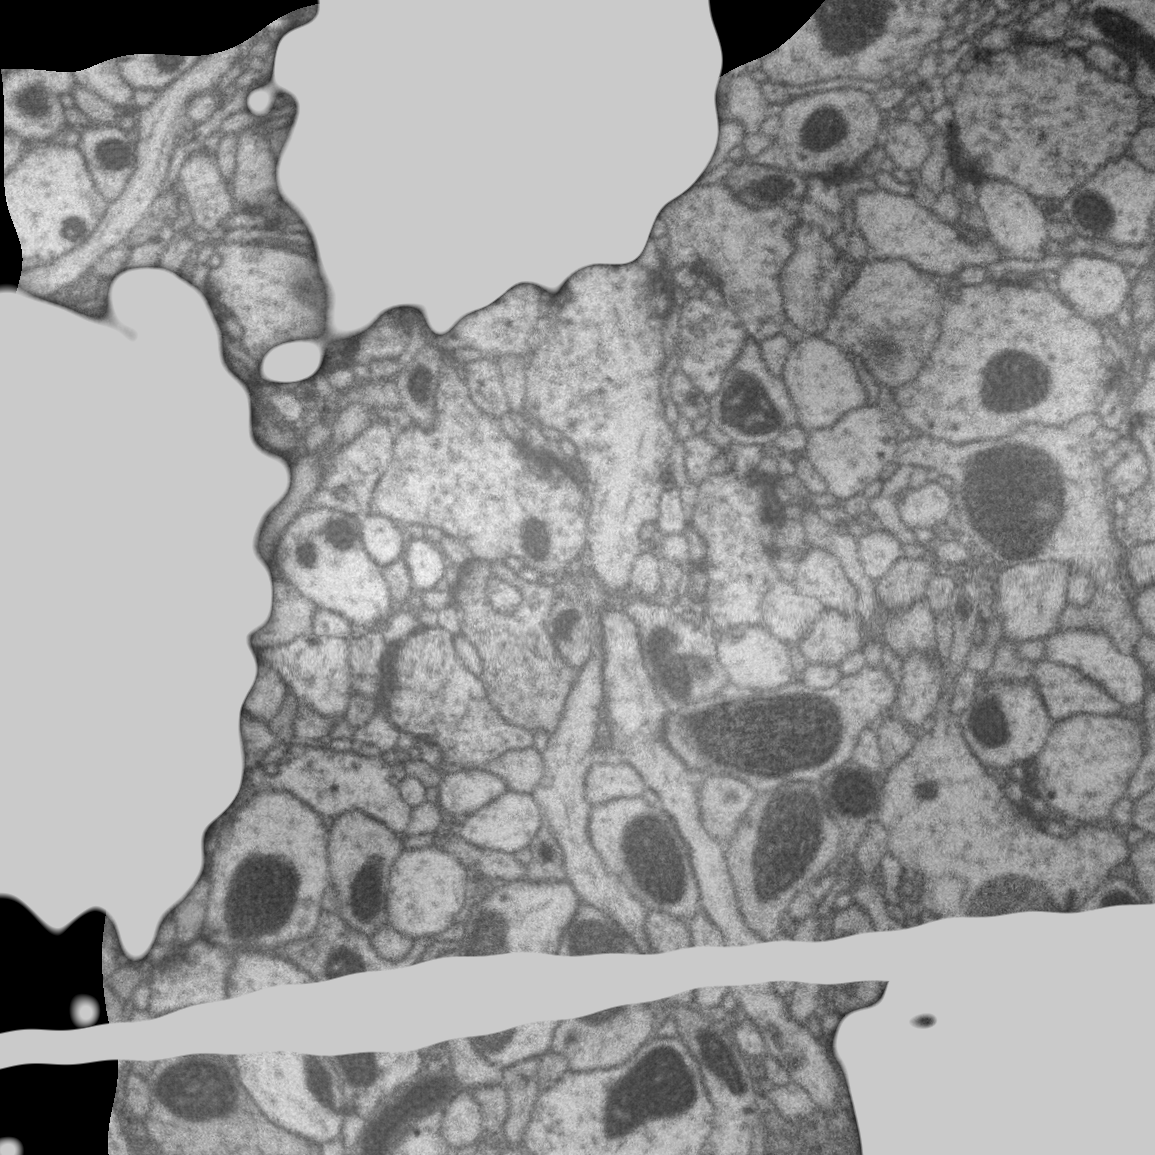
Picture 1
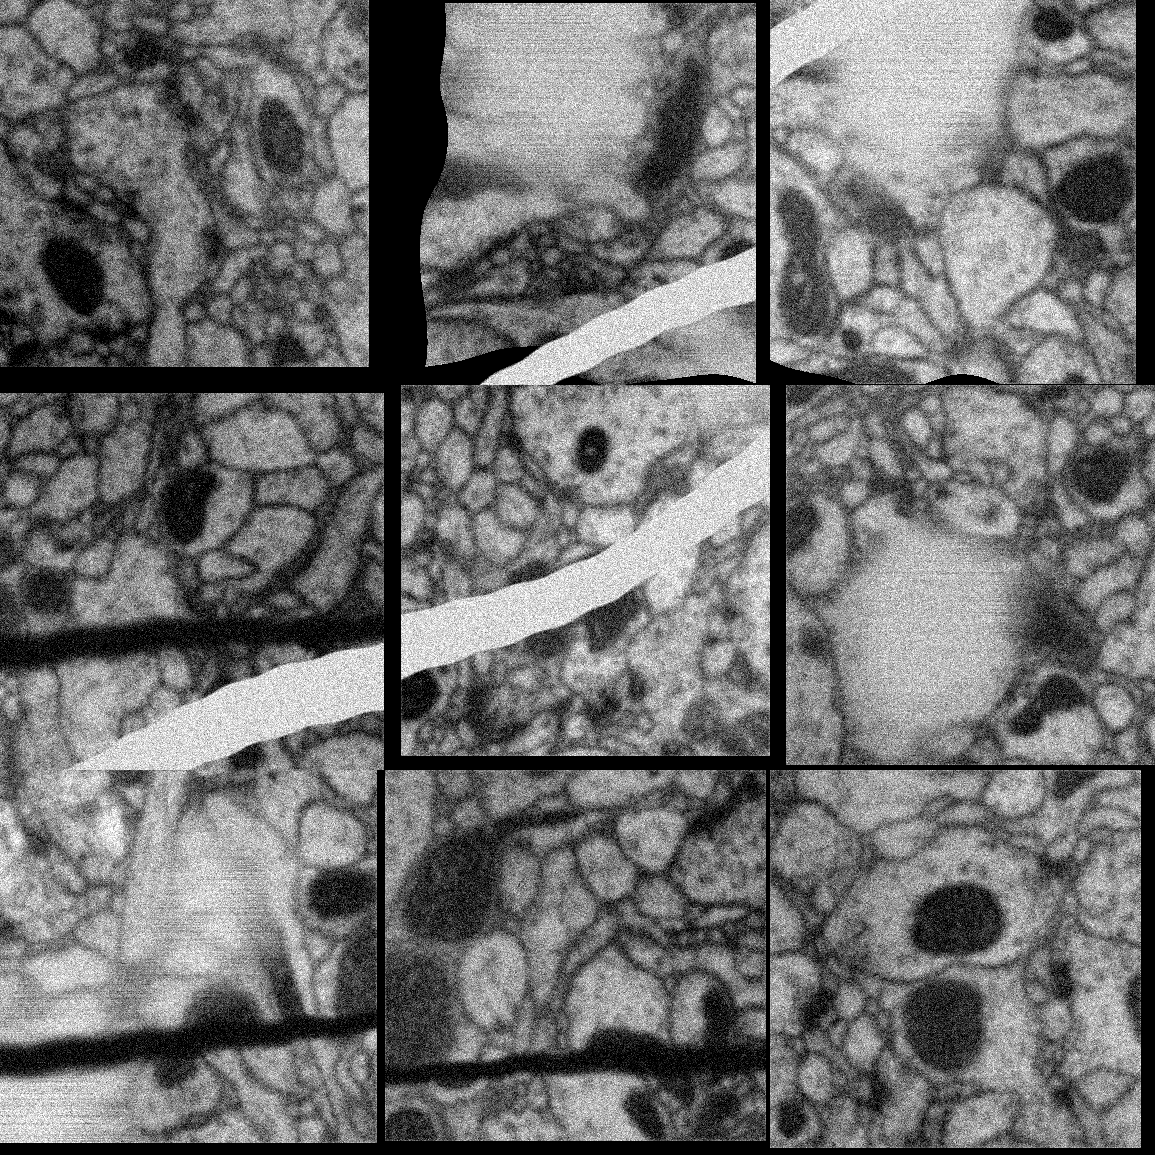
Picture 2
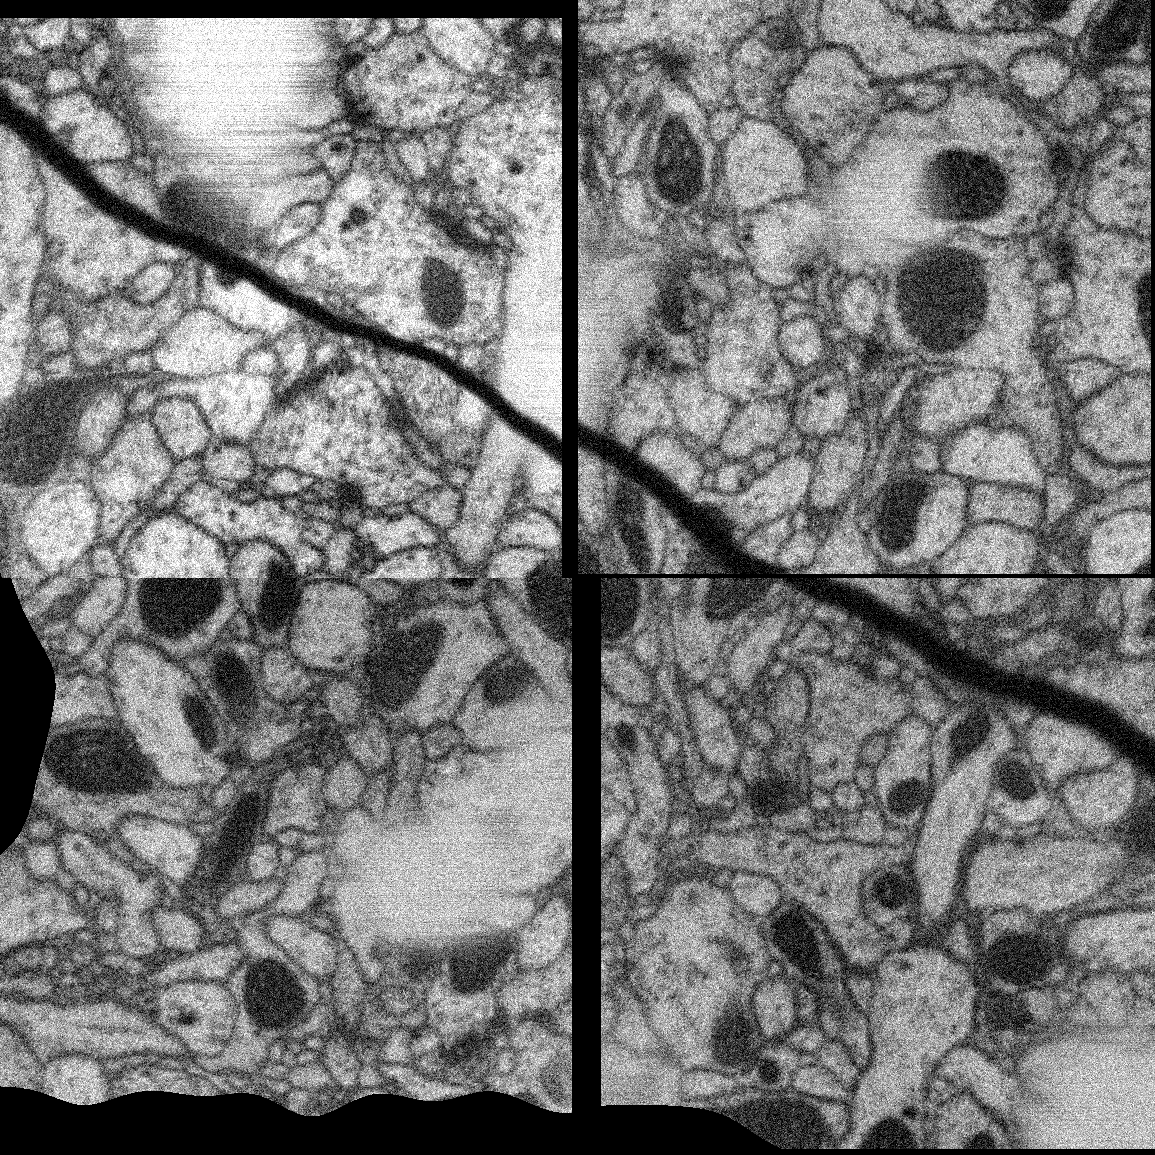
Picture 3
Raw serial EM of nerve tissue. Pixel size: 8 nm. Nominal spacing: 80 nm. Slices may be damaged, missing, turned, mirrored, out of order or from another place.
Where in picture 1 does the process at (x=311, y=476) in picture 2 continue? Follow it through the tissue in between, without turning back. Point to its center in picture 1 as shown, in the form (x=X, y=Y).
(x=1065, y=693)

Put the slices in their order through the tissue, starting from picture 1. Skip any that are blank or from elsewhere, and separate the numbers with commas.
1, 3, 2

